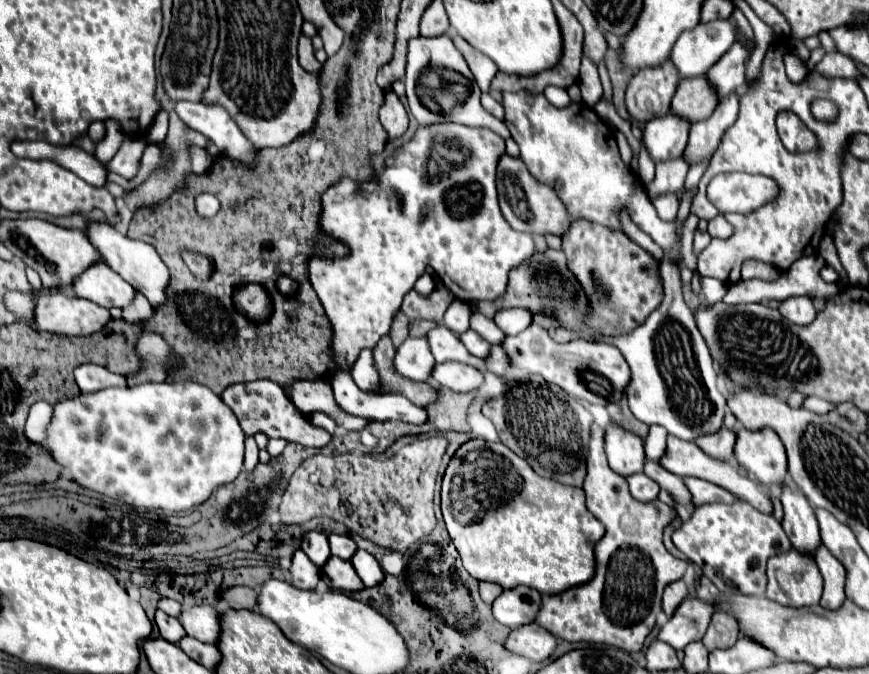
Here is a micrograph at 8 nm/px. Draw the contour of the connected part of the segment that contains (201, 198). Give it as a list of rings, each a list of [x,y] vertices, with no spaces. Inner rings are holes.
[[[202,193],[202,195],[198,195],[198,199],[196,199],[196,211],[202,215],[202,217],[212,217],[212,215],[216,215],[216,211],[218,211],[218,199],[214,197],[214,195],[210,195],[210,193]]]

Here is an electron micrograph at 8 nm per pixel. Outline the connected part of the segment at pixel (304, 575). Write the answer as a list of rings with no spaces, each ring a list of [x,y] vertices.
[[[302,549],[294,553],[290,575],[292,575],[292,585],[298,589],[314,589],[320,581],[320,569],[306,557]]]

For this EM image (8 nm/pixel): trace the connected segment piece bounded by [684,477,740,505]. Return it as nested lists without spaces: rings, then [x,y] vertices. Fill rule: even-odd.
[[[686,477],[686,487],[692,493],[692,499],[696,505],[704,505],[704,503],[736,503],[740,499],[736,499],[730,491],[724,491],[722,487],[716,487],[714,483],[708,483],[704,479],[696,479],[696,477]]]

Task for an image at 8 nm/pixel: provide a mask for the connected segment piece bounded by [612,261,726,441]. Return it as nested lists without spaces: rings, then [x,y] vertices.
[[[662,261],[660,273],[664,279],[664,299],[656,311],[648,315],[648,319],[630,331],[628,335],[622,335],[614,339],[612,343],[620,349],[624,359],[630,365],[632,381],[628,387],[628,403],[630,411],[636,419],[640,419],[646,425],[662,425],[668,429],[670,435],[676,435],[684,441],[694,441],[700,435],[712,435],[724,427],[724,411],[726,411],[726,397],[718,391],[716,381],[718,373],[712,367],[712,357],[708,353],[708,347],[696,327],[694,313],[686,307],[682,299],[682,283],[680,283],[680,269],[672,263]]]

